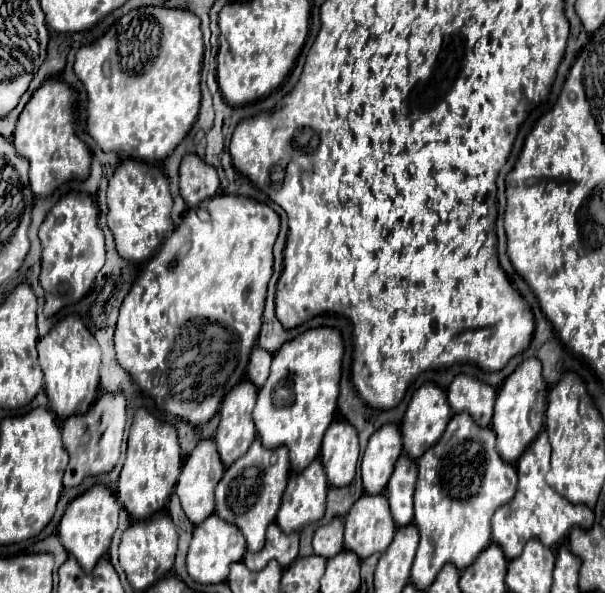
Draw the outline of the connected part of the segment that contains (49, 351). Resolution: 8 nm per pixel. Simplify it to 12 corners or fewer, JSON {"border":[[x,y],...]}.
{"border":[[62,318],[38,344],[44,392],[60,420],[98,398],[100,350]]}

